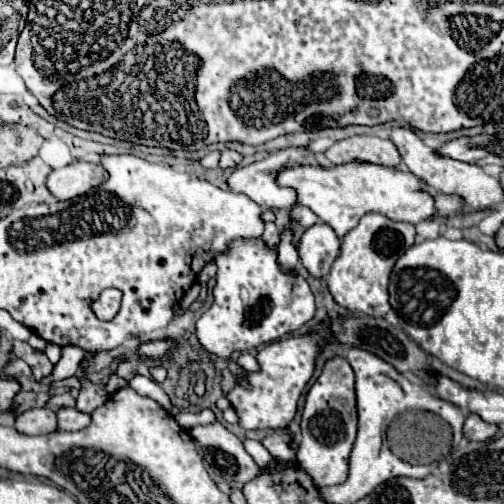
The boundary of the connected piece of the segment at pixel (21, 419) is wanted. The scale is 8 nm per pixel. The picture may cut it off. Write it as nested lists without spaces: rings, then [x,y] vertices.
[[[29,409],[15,417],[15,429],[25,435],[43,435],[57,429],[57,417],[51,409]]]

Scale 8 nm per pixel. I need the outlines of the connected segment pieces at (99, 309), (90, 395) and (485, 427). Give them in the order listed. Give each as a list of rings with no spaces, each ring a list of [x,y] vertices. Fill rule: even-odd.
[[[103,289],[103,293],[91,303],[91,311],[99,321],[111,321],[119,311],[121,297],[123,293],[119,293],[119,289]]]
[[[81,381],[81,383],[83,383],[83,389],[77,397],[75,409],[81,413],[93,413],[99,405],[103,405],[109,399],[109,395],[99,385],[93,385],[89,381]]]
[[[467,415],[465,419],[465,427],[463,427],[463,435],[469,441],[489,441],[497,431],[497,425],[485,423],[483,419],[479,419],[477,415]]]

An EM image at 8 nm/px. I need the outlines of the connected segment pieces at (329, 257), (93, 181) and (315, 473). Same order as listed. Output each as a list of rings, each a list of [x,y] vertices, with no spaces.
[[[317,223],[303,233],[297,251],[309,275],[325,279],[341,251],[341,243],[329,225]]]
[[[77,161],[67,167],[51,171],[47,177],[47,189],[55,199],[67,201],[101,185],[105,179],[107,171],[101,165]]]
[[[333,357],[325,363],[319,379],[307,393],[301,415],[301,447],[297,449],[297,463],[315,481],[315,487],[337,485],[347,479],[349,453],[357,435],[357,407],[355,407],[355,375],[345,357]]]

